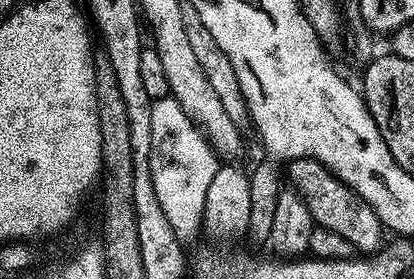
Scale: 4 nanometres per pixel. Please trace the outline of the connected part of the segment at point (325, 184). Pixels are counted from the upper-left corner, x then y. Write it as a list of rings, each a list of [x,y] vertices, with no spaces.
[[[302,160],[298,168],[300,169],[297,172],[299,178],[297,186],[312,212],[316,225],[341,234],[341,238],[345,238],[345,242],[349,242],[352,249],[359,254],[375,254],[384,247],[383,223],[377,218],[369,202],[365,202],[365,198],[357,195],[348,184],[336,178],[324,164],[318,164],[316,160]]]

